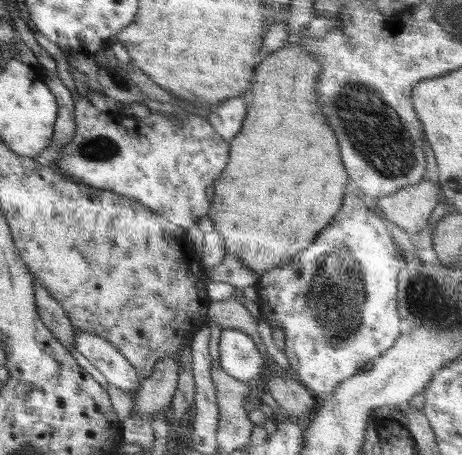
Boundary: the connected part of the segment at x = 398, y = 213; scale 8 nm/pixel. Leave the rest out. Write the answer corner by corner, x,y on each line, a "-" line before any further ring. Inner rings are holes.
424,179
419,184
406,186
390,196
373,201
383,212
383,218
391,220
410,237
416,236
428,224
428,218
438,204
440,190
434,182

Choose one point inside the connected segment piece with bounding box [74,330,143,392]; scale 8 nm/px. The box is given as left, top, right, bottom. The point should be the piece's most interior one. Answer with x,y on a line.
118,371

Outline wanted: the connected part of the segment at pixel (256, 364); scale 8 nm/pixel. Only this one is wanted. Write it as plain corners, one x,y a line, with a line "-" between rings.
222,329
219,352
222,369
236,380
246,383
266,370
262,353
244,331

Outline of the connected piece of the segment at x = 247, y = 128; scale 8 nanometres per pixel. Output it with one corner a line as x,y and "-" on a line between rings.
300,44
284,46
264,58
256,68
256,86
249,92
252,104
248,105
242,128
229,142
228,166
211,189
207,216
224,240
226,254
240,260
258,277
272,268
288,264
306,249
306,244
310,245
316,239
316,234
330,224
342,206
348,176
340,162
338,142
316,106
318,96
314,96
314,80
320,73
322,64
318,58
304,52

